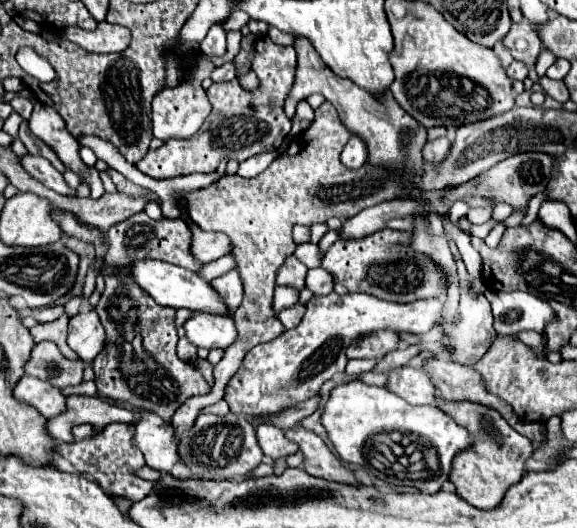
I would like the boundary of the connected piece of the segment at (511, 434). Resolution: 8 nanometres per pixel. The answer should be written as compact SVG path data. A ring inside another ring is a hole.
M438 396L438 398L436 398L436 406L440 406L442 410L446 410L446 412L448 412L460 426L464 426L464 428L470 432L470 436L472 436L472 444L470 444L466 450L460 450L460 452L456 454L454 462L452 462L450 482L456 486L456 494L462 496L466 502L470 502L470 504L476 506L476 508L488 510L488 508L498 506L498 502L504 498L506 490L508 490L514 482L518 482L518 478L522 478L522 474L524 474L524 460L532 454L532 442L530 442L526 436L518 434L518 432L498 414L498 410L492 410L492 408L488 408L488 406L484 406L484 404L478 404L478 402L450 402L450 400Z

